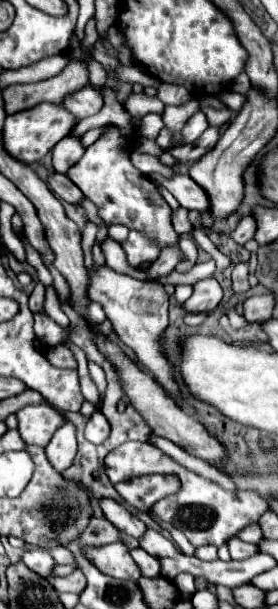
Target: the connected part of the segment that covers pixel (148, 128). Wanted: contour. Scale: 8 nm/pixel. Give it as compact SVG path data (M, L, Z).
M147 114L141 118L141 134L145 138L157 138L161 128L163 128L163 120L159 114Z

